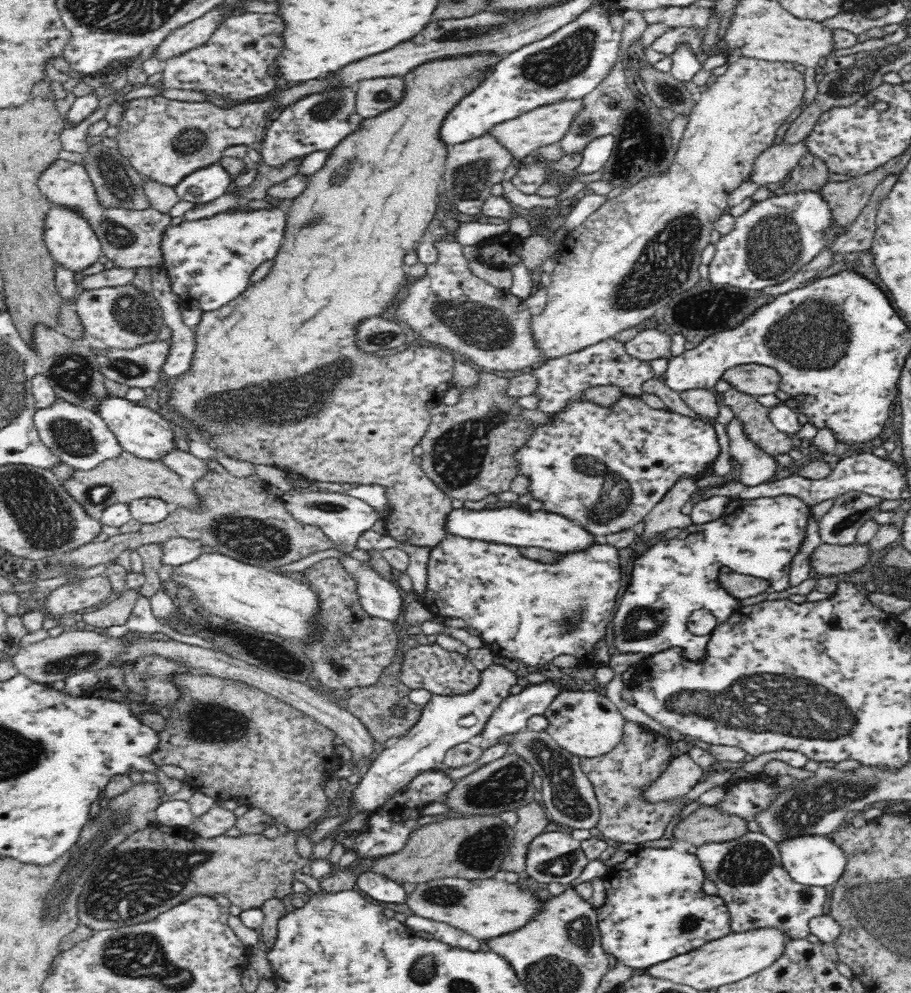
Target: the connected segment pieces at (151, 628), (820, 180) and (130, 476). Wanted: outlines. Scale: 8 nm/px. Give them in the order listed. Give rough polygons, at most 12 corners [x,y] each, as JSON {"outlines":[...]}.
{"outlines":[[[138,597],[125,625],[133,635],[163,632],[174,641],[222,652],[197,635],[179,633]],[[808,153],[789,172],[777,192],[821,190],[829,166]],[[124,450],[62,482],[95,518],[110,505],[160,498],[200,506],[163,461]]]}

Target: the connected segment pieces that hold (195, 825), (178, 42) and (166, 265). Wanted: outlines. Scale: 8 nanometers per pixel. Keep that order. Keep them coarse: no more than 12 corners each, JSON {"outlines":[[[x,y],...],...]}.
{"outlines":[[[214,804],[187,829],[214,838],[235,827],[234,812]],[[232,7],[174,28],[152,57],[164,64],[206,44]],[[293,198],[168,226],[170,287],[219,309],[282,248]]]}

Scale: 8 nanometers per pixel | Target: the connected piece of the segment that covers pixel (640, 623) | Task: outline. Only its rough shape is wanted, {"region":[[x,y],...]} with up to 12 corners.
{"region":[[730,499],[635,560],[611,651],[702,661],[739,599],[792,587],[809,506]]}

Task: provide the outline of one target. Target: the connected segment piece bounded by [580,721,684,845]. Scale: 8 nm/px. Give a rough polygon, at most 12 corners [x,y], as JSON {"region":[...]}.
{"region":[[625,722],[612,753],[580,758],[600,837],[658,840],[682,797],[643,795],[674,760],[672,739]]}

